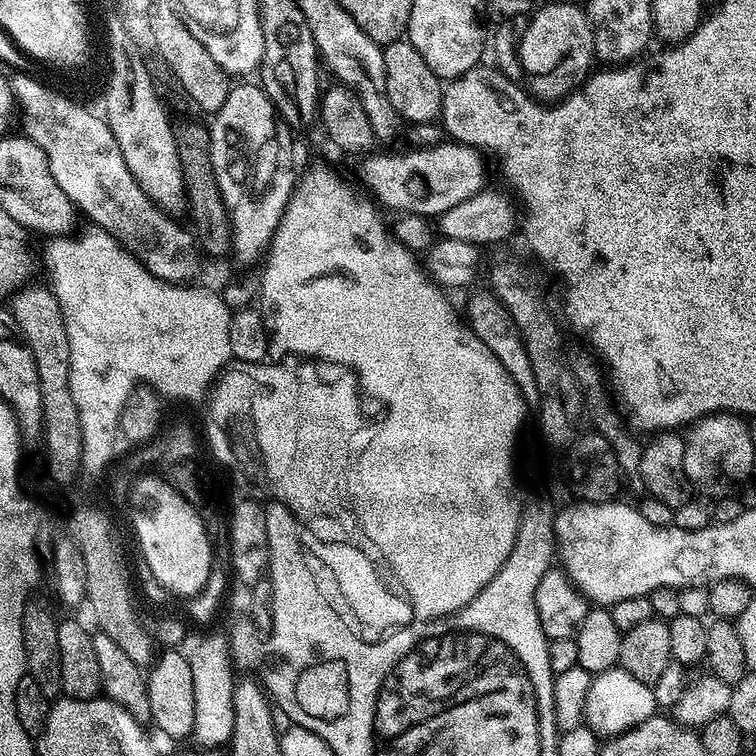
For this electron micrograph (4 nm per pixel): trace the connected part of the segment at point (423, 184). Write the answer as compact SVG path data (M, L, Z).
M443 142L432 147L413 147L408 151L412 152L384 152L381 156L368 154L361 159L364 161L360 164L360 180L372 191L371 199L385 209L393 208L396 214L439 218L451 207L466 202L485 187L484 162L477 149L455 142Z

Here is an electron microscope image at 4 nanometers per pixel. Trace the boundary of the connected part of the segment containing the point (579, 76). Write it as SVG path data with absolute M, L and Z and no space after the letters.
M544 4L539 8L531 13L528 28L520 38L520 58L529 79L527 87L541 101L556 102L581 87L593 71L596 33L581 5Z

